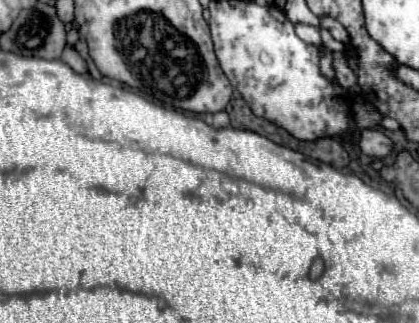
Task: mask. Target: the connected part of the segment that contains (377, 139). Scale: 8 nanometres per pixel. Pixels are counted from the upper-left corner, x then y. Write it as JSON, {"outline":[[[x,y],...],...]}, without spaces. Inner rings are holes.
{"outline":[[[363,130],[359,136],[359,146],[363,154],[375,158],[383,158],[393,152],[393,142],[379,130]]]}

